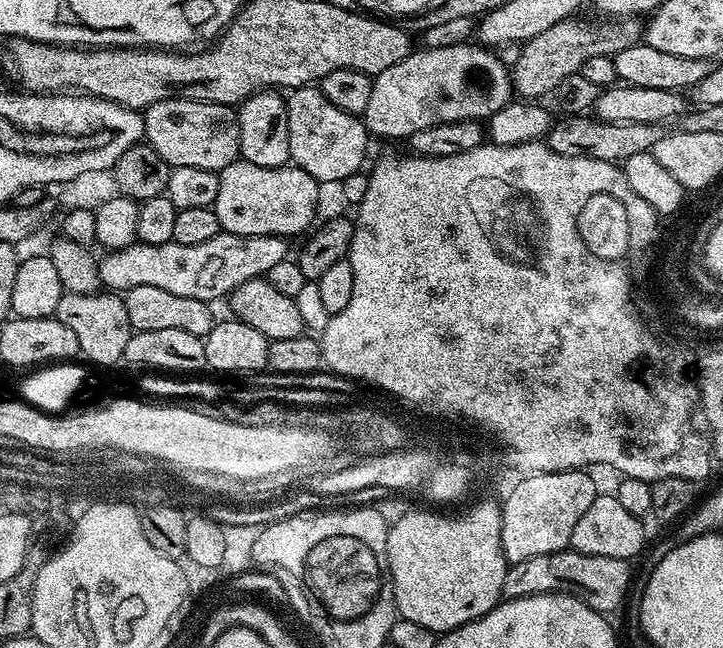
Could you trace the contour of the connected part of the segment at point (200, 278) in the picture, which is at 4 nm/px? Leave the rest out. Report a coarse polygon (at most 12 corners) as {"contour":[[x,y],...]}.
{"contour":[[221,231],[99,261],[116,294],[158,286],[223,301],[289,259],[289,241]]}

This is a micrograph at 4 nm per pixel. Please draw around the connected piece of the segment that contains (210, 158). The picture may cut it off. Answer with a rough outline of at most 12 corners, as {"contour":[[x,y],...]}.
{"contour":[[171,96],[143,109],[169,168],[240,159],[237,109]]}

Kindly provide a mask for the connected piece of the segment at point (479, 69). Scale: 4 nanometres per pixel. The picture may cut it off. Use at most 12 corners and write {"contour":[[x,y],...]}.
{"contour":[[476,42],[421,47],[374,77],[369,137],[487,121],[509,65]]}

